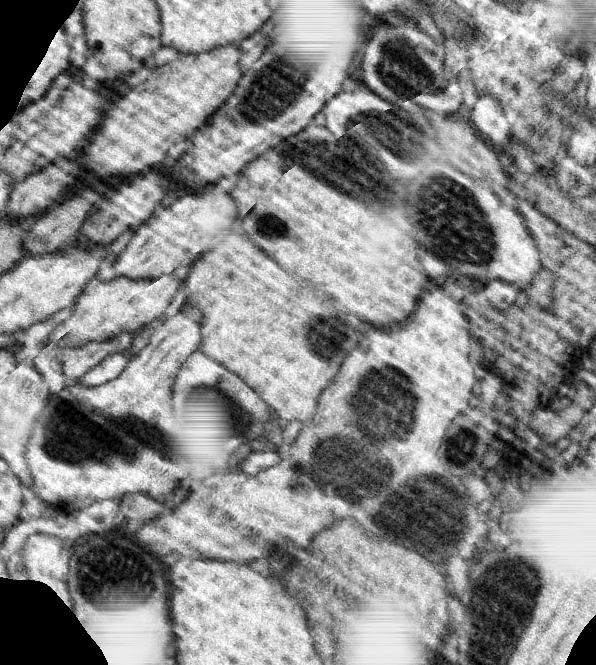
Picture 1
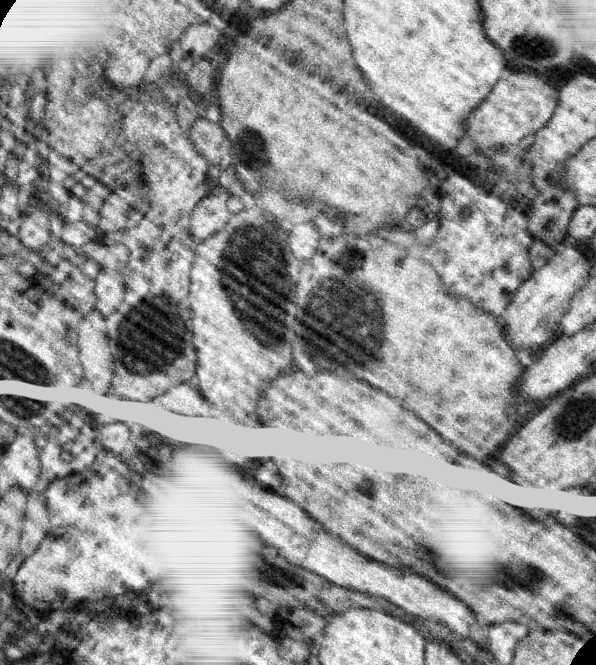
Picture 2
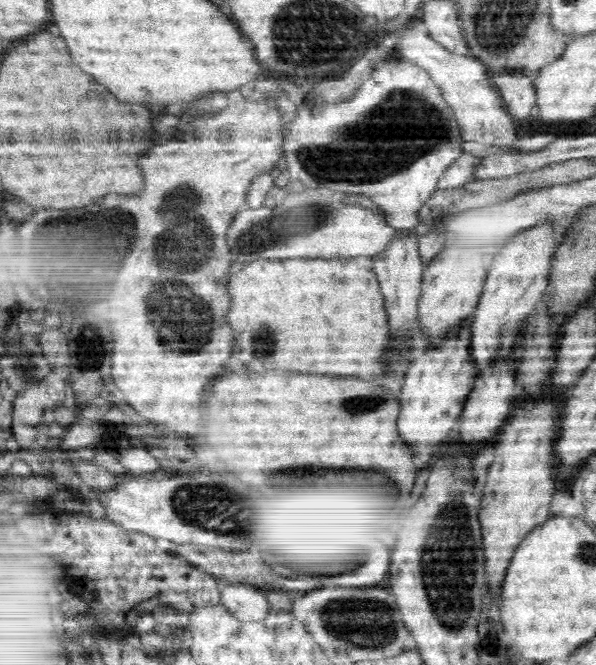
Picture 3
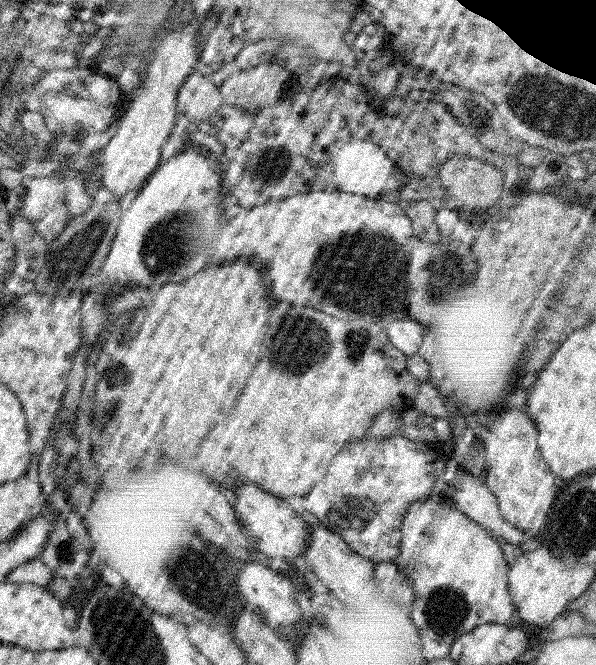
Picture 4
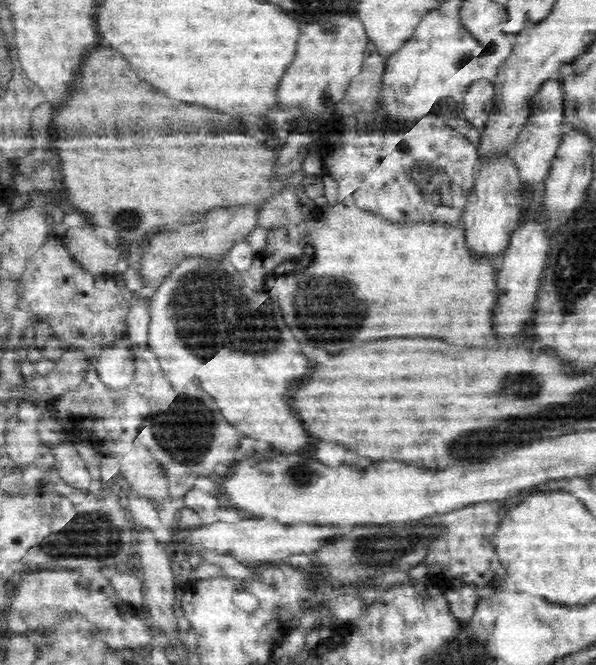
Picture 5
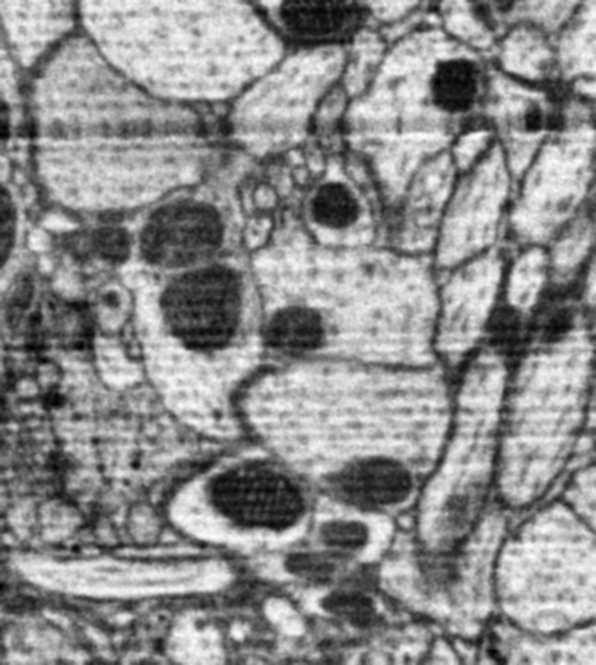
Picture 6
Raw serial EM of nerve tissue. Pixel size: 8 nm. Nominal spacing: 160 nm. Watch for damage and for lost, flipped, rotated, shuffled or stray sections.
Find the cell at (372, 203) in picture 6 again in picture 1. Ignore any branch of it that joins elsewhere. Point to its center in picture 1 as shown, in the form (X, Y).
(111, 366)

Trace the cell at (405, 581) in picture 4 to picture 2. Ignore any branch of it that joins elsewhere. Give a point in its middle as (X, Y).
(589, 218)

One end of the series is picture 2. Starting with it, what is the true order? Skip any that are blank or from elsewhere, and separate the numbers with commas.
2, 5, 4, 6, 1, 3

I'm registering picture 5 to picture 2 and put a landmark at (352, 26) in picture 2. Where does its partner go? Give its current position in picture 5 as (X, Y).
(161, 69)

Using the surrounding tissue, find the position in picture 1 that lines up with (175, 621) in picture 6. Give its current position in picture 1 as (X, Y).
(570, 159)

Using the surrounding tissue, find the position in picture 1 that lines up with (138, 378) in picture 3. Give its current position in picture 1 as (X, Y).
(463, 380)

